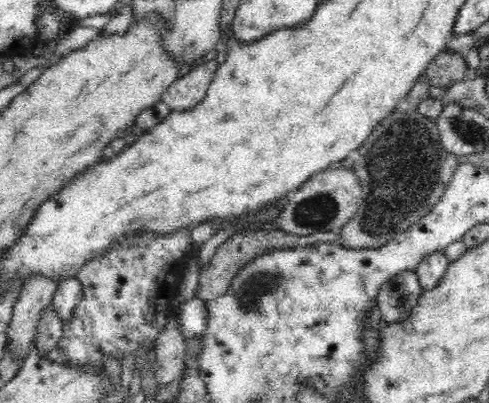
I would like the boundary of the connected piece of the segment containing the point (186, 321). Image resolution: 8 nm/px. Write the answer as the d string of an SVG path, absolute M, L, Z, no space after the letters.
M195 295L179 306L177 321L185 342L204 335L207 329L208 304L207 300L201 300Z

